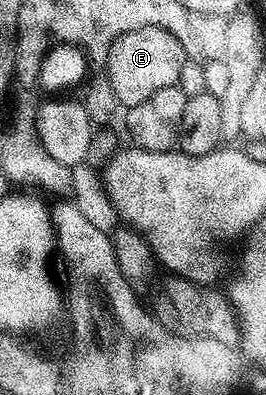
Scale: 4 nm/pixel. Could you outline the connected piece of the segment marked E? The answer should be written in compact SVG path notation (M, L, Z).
M159 27L132 29L132 33L124 33L112 41L110 52L104 64L104 74L112 81L112 90L116 97L127 107L140 105L152 93L159 89L168 89L177 84L180 77L180 65L186 60L184 49L172 33Z

